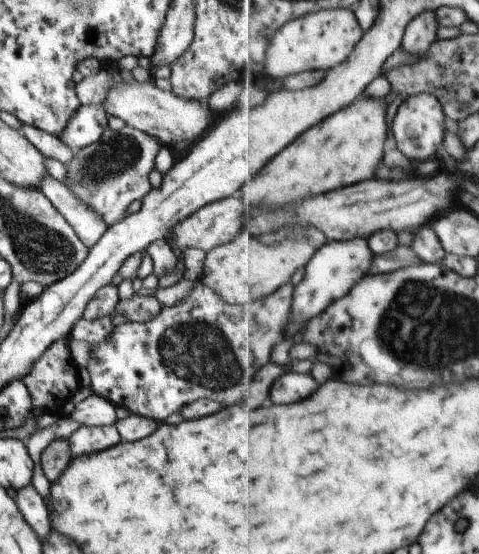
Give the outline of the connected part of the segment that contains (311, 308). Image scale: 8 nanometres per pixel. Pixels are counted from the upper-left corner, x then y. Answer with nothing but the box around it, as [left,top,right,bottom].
[273,238,375,365]

